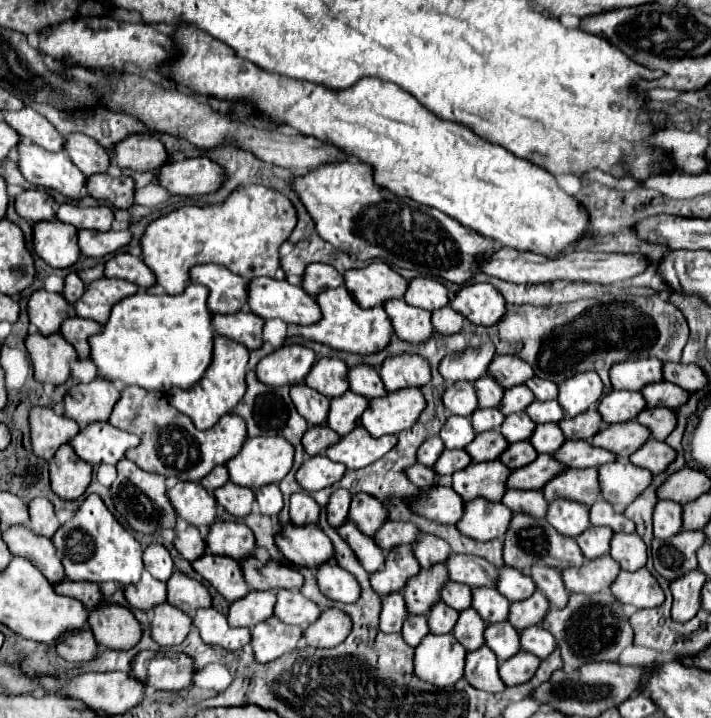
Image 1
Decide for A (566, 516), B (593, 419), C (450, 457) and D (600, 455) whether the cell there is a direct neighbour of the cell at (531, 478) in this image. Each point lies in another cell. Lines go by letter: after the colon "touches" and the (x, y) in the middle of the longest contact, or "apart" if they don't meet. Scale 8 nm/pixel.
A: apart
B: apart
C: apart
D: touches (559, 461)

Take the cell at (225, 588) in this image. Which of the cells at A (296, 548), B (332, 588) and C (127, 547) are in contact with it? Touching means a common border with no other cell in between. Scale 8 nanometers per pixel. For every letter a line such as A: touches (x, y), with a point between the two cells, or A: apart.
A: apart
B: apart
C: apart

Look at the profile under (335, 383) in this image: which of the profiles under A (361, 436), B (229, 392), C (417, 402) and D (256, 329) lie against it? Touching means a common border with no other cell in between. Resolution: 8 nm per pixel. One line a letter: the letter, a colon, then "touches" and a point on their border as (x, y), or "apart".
A: apart
B: apart
C: apart
D: apart

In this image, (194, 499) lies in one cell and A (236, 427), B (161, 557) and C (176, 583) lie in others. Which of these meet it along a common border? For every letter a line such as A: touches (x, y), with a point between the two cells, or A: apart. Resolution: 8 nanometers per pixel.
A: touches (190, 481)
B: apart
C: apart

